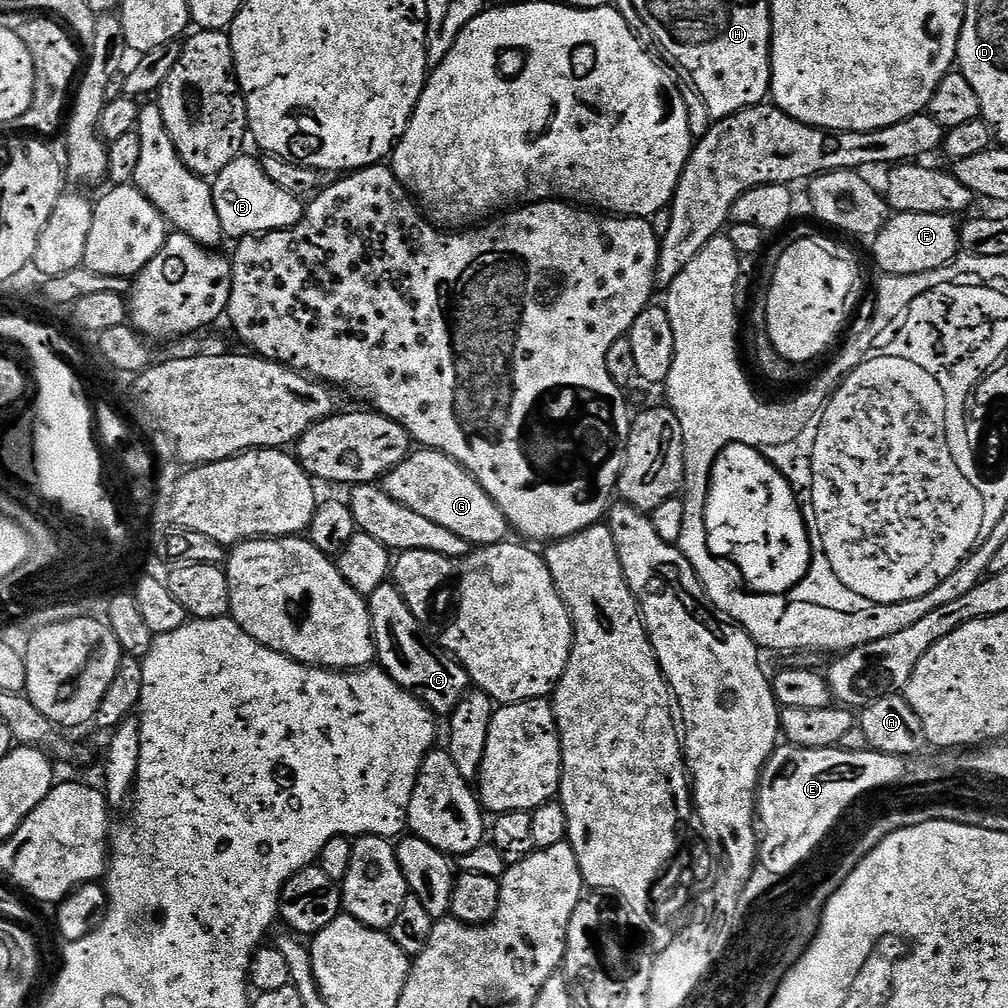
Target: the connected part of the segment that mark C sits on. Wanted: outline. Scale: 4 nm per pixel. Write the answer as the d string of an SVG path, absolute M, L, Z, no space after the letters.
M389 582L378 586L372 596L367 597L368 609L372 615L372 637L376 640L376 659L379 667L412 693L434 714L450 714L470 691L468 671L439 643L428 637L429 629L410 614L410 606Z

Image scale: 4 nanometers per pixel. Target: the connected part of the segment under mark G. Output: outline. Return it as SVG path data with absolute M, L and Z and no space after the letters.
M421 447L413 451L383 477L382 486L386 494L394 498L394 502L402 502L402 506L410 506L410 510L430 518L430 522L446 526L446 530L458 534L458 538L466 538L470 546L499 544L507 537L504 535L510 532L507 518L492 501L490 494L458 461L433 448Z

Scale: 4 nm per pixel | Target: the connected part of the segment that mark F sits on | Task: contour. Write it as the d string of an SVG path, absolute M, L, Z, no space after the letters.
M895 213L871 241L872 256L885 276L913 276L944 268L957 259L960 229L951 215Z

